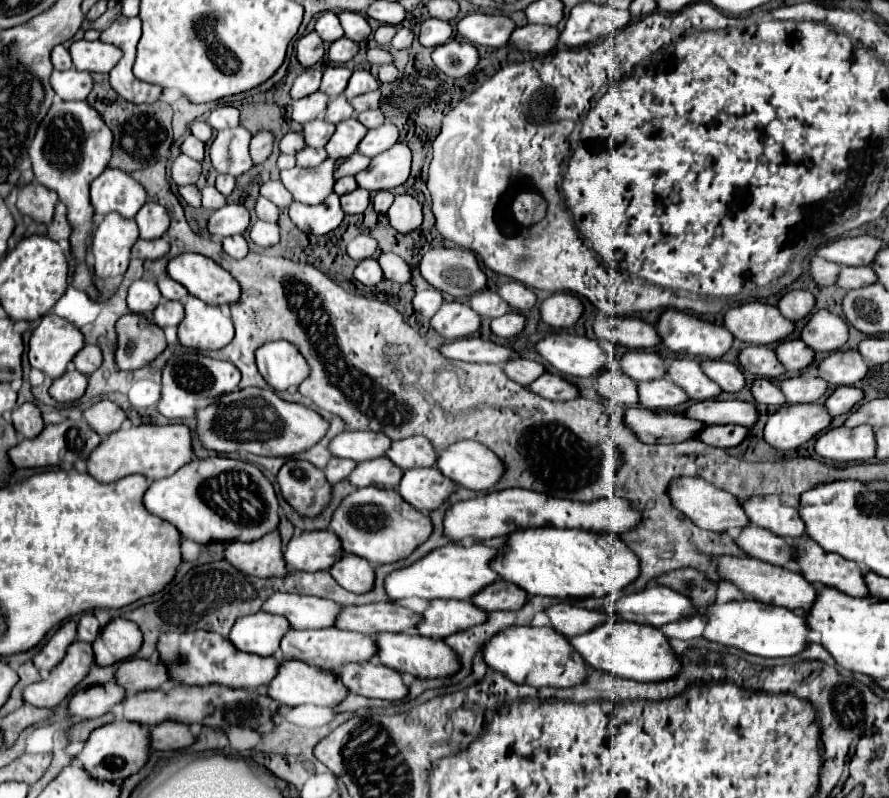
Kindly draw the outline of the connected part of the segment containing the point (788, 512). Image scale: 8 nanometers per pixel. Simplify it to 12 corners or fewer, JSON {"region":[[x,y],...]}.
{"region":[[780,496],[742,502],[754,526],[782,538],[804,532],[798,510]]}

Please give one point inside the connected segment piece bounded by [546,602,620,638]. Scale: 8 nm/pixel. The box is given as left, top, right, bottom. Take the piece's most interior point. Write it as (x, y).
(569, 620)

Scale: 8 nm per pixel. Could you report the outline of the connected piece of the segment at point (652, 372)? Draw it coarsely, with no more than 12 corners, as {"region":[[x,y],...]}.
{"region":[[630,350],[618,366],[636,382],[666,376],[654,352]]}

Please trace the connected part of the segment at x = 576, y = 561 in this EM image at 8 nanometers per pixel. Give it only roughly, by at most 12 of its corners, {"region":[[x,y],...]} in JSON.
{"region":[[608,532],[510,534],[494,570],[530,596],[602,598],[640,572]]}

